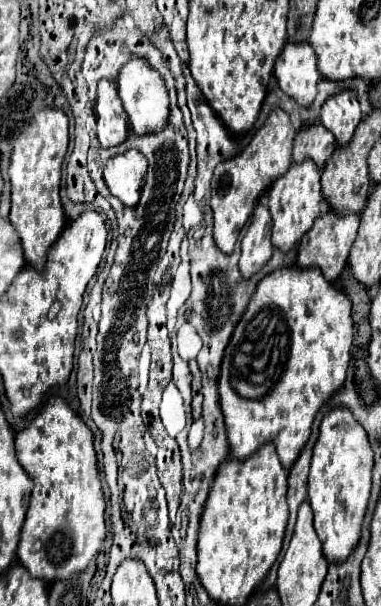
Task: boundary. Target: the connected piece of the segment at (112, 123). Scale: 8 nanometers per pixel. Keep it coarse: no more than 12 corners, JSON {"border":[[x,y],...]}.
{"border":[[101,80],[95,100],[101,148],[117,148],[129,124],[117,86]]}

